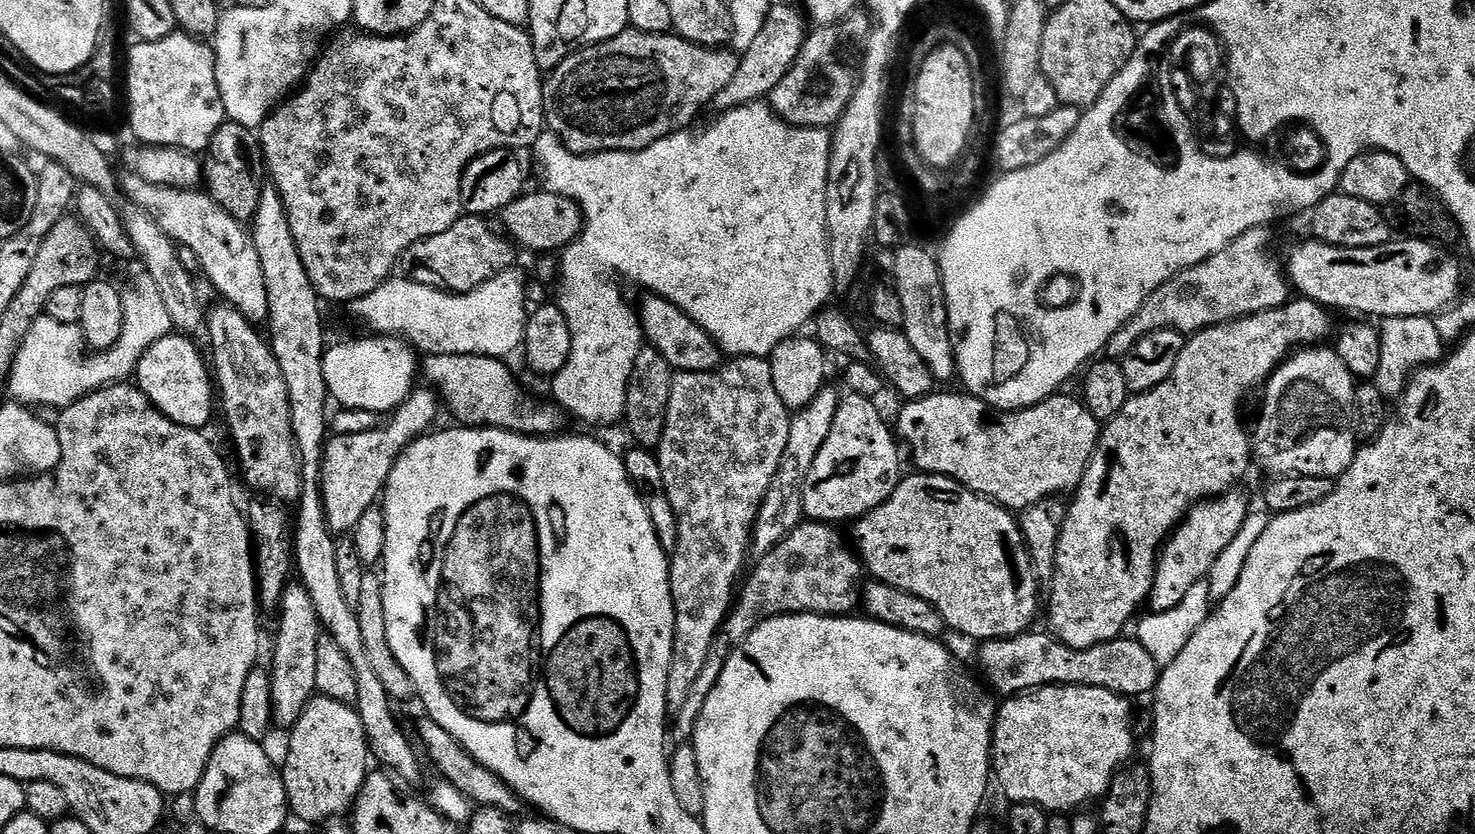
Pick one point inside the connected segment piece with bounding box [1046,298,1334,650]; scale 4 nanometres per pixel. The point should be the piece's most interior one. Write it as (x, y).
(1167, 449)

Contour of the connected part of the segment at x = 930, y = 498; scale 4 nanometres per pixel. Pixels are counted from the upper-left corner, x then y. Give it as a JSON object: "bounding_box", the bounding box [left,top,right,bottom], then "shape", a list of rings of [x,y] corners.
{"bounding_box":[851,474,1042,642],"shape":[[[915,474],[916,476],[905,475],[900,484],[890,494],[886,502],[882,502],[874,510],[870,510],[865,516],[860,517],[851,525],[851,543],[854,551],[864,565],[867,575],[873,581],[881,580],[890,586],[898,586],[898,590],[906,590],[906,594],[914,594],[926,602],[930,602],[942,614],[945,625],[956,632],[961,632],[964,636],[969,636],[975,642],[986,640],[1009,640],[1012,636],[1020,636],[1033,627],[1032,619],[1036,616],[1036,607],[1041,607],[1042,600],[1036,597],[1036,587],[1038,581],[1036,572],[1032,569],[1032,559],[1028,553],[1028,547],[1024,541],[1024,536],[1020,533],[1020,525],[1017,517],[1009,509],[996,504],[992,500],[987,500],[985,496],[977,496],[963,484],[956,480],[951,480],[948,476],[933,476],[931,474]]]}

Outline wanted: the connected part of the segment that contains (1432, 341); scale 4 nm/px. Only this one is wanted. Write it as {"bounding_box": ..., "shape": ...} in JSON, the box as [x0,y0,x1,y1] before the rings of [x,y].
{"bounding_box":[1374,316,1446,402],"shape":[[[1389,316],[1379,325],[1382,359],[1374,383],[1390,402],[1399,401],[1414,379],[1416,371],[1438,364],[1446,355],[1444,339],[1438,334],[1435,319],[1430,316]]]}

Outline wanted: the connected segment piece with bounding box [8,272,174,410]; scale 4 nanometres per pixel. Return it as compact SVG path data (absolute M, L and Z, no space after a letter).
M145 272L138 274L132 284L128 288L125 287L122 294L124 298L122 335L118 338L118 342L114 342L114 346L107 348L105 352L93 352L89 348L79 324L54 322L54 318L45 315L38 317L26 334L26 342L22 342L22 350L18 350L18 358L12 367L12 376L8 379L11 399L25 406L41 404L44 408L63 410L69 408L75 400L80 400L91 392L97 392L99 388L105 388L108 384L131 381L146 350L154 346L154 342L171 336L174 332L172 319L163 303L162 294L154 283L154 278Z

